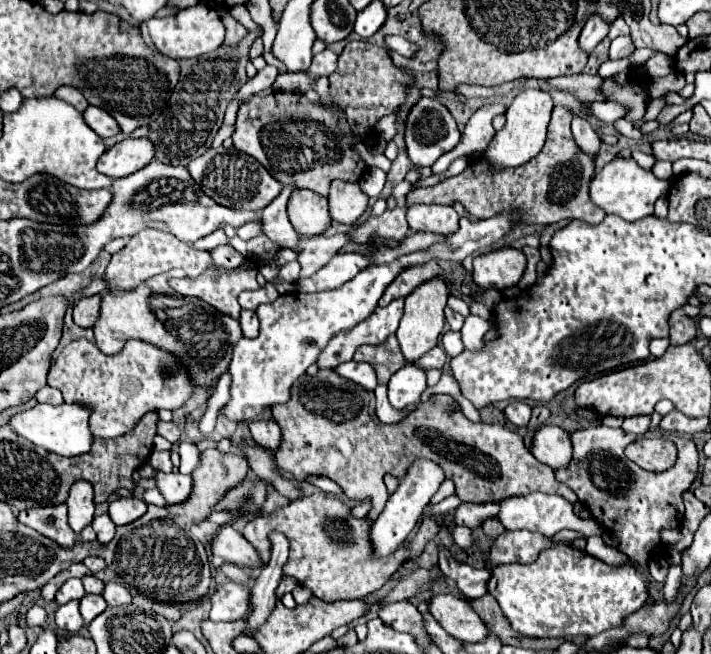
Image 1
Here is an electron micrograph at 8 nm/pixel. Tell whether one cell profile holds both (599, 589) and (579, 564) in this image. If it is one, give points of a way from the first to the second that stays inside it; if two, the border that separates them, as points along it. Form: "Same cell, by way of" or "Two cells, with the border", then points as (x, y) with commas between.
Same cell, by way of (589, 575)

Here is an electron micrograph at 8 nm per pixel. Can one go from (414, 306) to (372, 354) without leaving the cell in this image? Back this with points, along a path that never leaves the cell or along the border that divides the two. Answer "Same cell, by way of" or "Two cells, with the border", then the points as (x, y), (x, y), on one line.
Two cells, with the border (395, 335), (396, 341), (400, 346), (401, 352), (403, 353), (403, 358), (405, 358), (405, 360), (408, 363)

